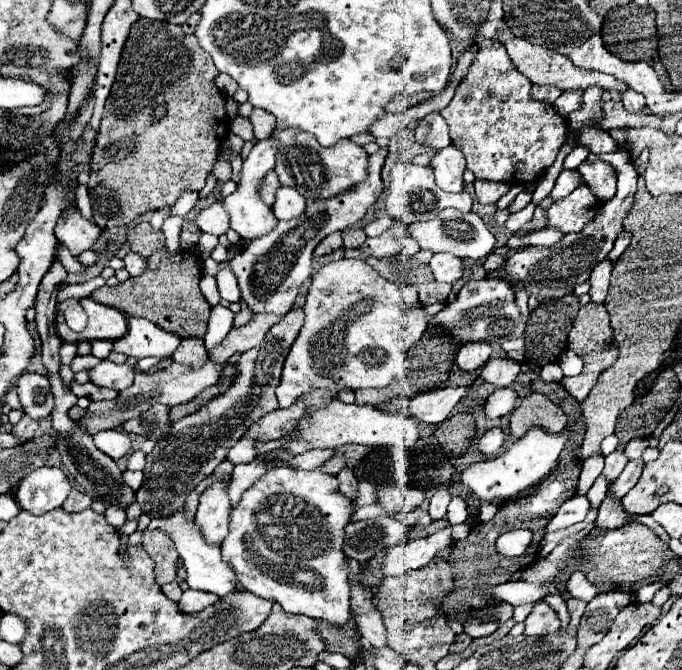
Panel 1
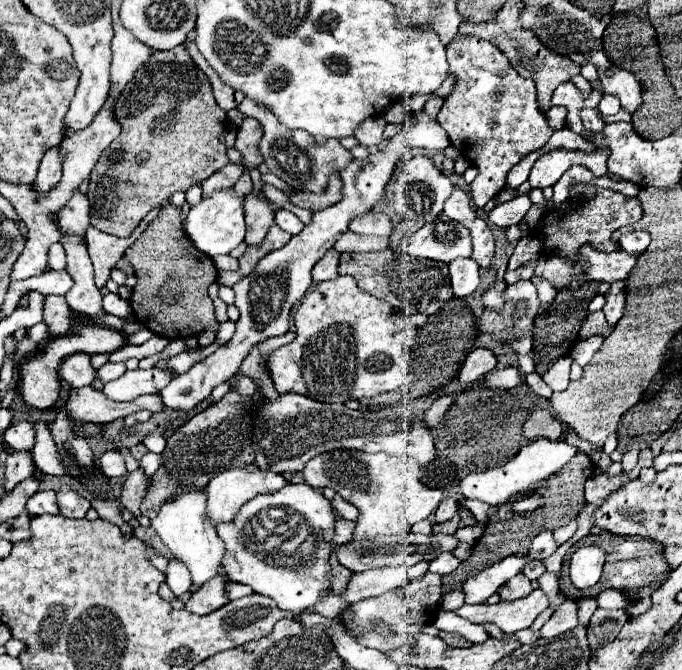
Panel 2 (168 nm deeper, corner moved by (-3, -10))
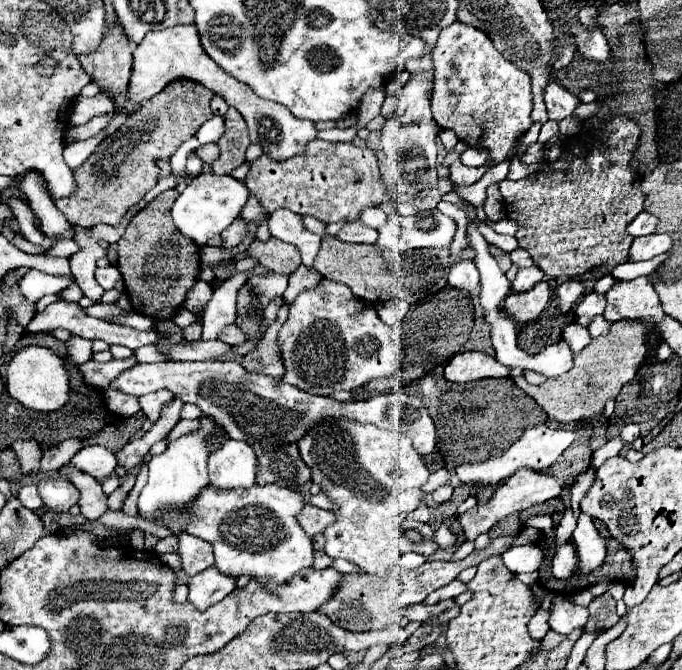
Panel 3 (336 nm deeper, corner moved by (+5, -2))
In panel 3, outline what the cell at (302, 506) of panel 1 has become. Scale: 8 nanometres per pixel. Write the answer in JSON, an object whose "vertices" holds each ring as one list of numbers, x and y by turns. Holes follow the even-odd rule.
{"vertices":[[265,484,265,486,253,486,249,490,213,490,211,486,205,488,205,492,197,498,197,504,193,506,195,510,195,520,185,528,185,532,207,540,213,546,215,554,215,566,231,576,231,578,241,578,249,576,251,580,265,578,269,588,277,588,279,584,289,584,293,576,309,568,313,564,313,544,311,538,305,534,301,524,297,524,297,512,305,506,305,496,301,490,291,490,279,484]]}

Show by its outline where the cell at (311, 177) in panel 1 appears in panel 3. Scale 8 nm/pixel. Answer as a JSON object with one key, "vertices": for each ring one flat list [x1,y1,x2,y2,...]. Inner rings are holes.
{"vertices":[[191,24,191,26,173,26,173,28,165,28,165,30,157,30,157,32,149,32,143,42,137,46,137,50,133,52,133,72,131,72,131,80,129,80,129,98,135,100,137,104,149,100,151,96,155,96,157,92,161,92,171,80,175,78,189,78,189,80,195,80,203,86,207,86,211,92,223,96,227,100,229,106,233,106,247,122,249,126,249,138,253,144,259,144,263,148,263,152,267,156,271,156,273,160,287,160,287,158,293,158,293,156,299,156,301,152,305,152,305,146,307,142,311,142,313,138,317,138,317,128,313,122,309,120,299,120,295,118,285,106,277,104,277,102,271,102,271,100,265,100,265,98,259,98,247,84,235,80,233,76,229,76,219,64,215,64,201,48,201,42,199,42,199,34,197,34,197,28]]}

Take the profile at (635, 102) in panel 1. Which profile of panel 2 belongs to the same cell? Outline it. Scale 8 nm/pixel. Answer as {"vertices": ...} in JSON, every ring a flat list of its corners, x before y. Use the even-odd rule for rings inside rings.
{"vertices":[[611,64,609,72,599,70,599,80,603,92,617,96,621,100,621,108,625,108,627,112,635,112,637,104,641,104,641,86,635,80,633,72]]}

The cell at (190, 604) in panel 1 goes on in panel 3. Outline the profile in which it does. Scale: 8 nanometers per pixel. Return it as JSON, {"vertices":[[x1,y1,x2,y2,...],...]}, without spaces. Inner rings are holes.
{"vertices":[[211,566,189,580,189,602,199,610,207,610,233,590,235,578,229,578]]}

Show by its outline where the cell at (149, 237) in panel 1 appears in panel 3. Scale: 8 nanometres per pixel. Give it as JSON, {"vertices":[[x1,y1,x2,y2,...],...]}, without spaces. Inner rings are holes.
{"vertices":[[177,190,161,192,131,220,123,238,117,242,117,268,123,276,133,312,141,312,151,320,171,320,183,308,187,292,195,286,201,272,199,246,187,240,171,222,169,210,177,196]]}

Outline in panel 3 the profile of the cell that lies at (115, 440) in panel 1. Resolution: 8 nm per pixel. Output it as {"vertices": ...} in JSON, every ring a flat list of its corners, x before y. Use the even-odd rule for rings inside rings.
{"vertices":[[85,446,73,456,71,462,73,462,73,466,95,476,97,480,111,476,117,466,115,454,103,446]]}

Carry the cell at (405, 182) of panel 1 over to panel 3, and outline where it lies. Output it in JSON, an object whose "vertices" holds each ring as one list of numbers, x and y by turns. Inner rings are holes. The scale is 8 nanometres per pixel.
{"vertices":[[389,116,387,124,381,128,381,148,385,152,385,164,383,164,383,182,387,188,391,188,395,194,417,194,425,188,431,188,437,184,437,130,439,126,435,122,429,124,409,124,403,126,399,116]]}

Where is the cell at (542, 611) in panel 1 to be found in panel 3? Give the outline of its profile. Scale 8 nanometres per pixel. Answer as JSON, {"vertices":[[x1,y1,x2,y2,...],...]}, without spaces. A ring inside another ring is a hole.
{"vertices":[[555,594,551,608,549,608,549,628,559,632,559,634,569,634,575,628,583,628,587,622,587,608,583,606,575,606,573,602,569,602,565,596]]}

